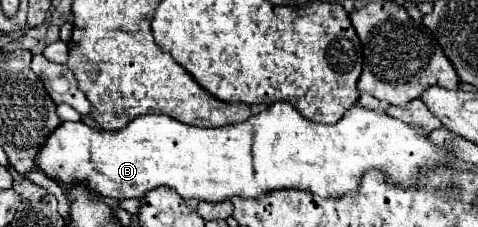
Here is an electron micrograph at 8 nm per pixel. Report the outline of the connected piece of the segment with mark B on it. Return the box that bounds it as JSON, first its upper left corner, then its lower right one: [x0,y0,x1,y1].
[35,102,451,202]

